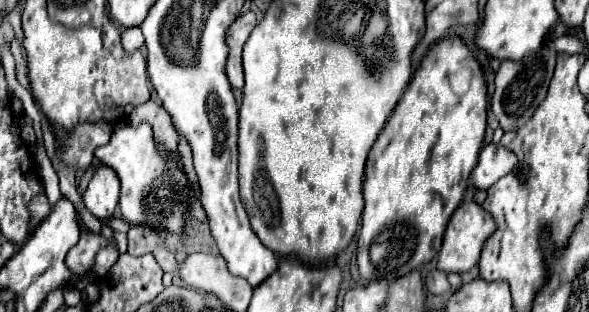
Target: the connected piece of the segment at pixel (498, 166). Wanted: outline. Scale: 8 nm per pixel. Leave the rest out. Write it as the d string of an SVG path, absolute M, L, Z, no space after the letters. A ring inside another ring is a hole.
M487 144L481 148L479 164L475 166L475 170L471 174L471 180L473 180L475 188L487 190L501 176L509 174L515 166L517 166L517 156L509 148L505 148L501 144Z

